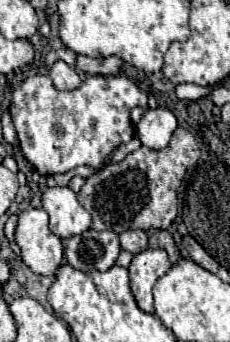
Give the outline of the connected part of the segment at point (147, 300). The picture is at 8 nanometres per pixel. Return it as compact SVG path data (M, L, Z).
M144 249L134 255L128 271L130 271L130 287L138 307L144 313L154 313L152 303L152 287L156 279L166 275L172 267L168 253L164 249Z

